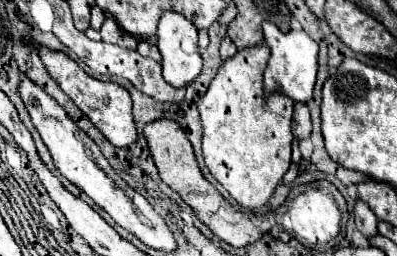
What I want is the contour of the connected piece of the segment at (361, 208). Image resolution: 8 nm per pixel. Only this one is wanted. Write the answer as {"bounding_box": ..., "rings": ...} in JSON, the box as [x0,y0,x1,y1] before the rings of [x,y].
{"bounding_box":[355,198,377,238],"rings":[[[361,198],[355,200],[355,226],[367,238],[377,234],[377,216],[369,210],[369,206]]]}

